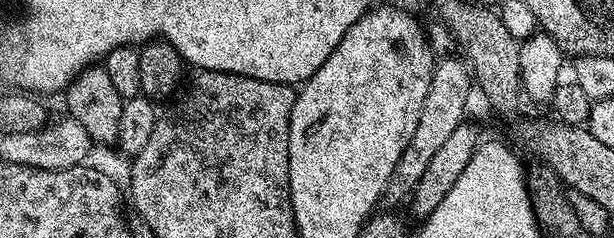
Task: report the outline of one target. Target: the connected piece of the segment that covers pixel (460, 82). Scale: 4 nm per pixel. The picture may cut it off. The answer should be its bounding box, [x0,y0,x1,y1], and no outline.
[383,57,474,204]

